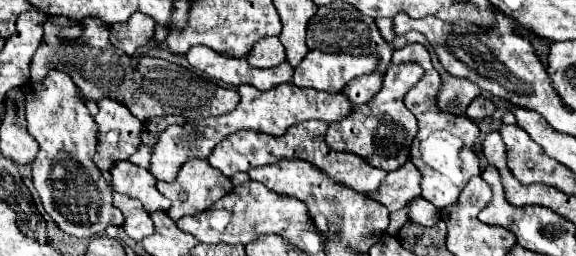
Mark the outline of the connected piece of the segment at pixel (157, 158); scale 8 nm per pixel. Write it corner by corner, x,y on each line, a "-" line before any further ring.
282,83
268,91
258,91
252,85
240,85
238,93
240,93
240,103
230,113
208,117
208,119
186,119
184,125
166,127
160,133
160,139
154,143
148,171
158,181
176,181
180,167
188,159
196,159
196,157
206,159
212,153
212,149
230,133
252,129
266,135
282,137
288,131
288,127
296,125
298,121
318,119
324,123
334,123
334,121
346,119
354,111
354,103
344,93
322,93
316,89
296,87
294,83

